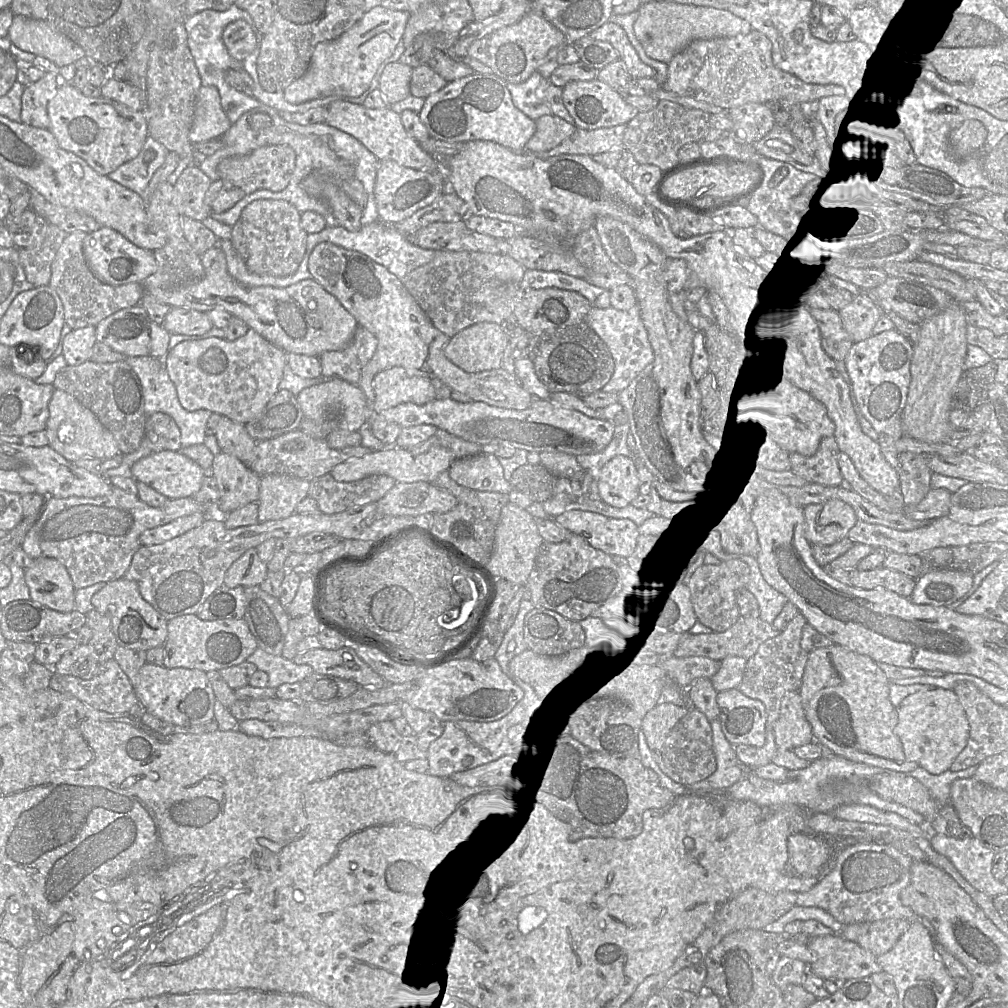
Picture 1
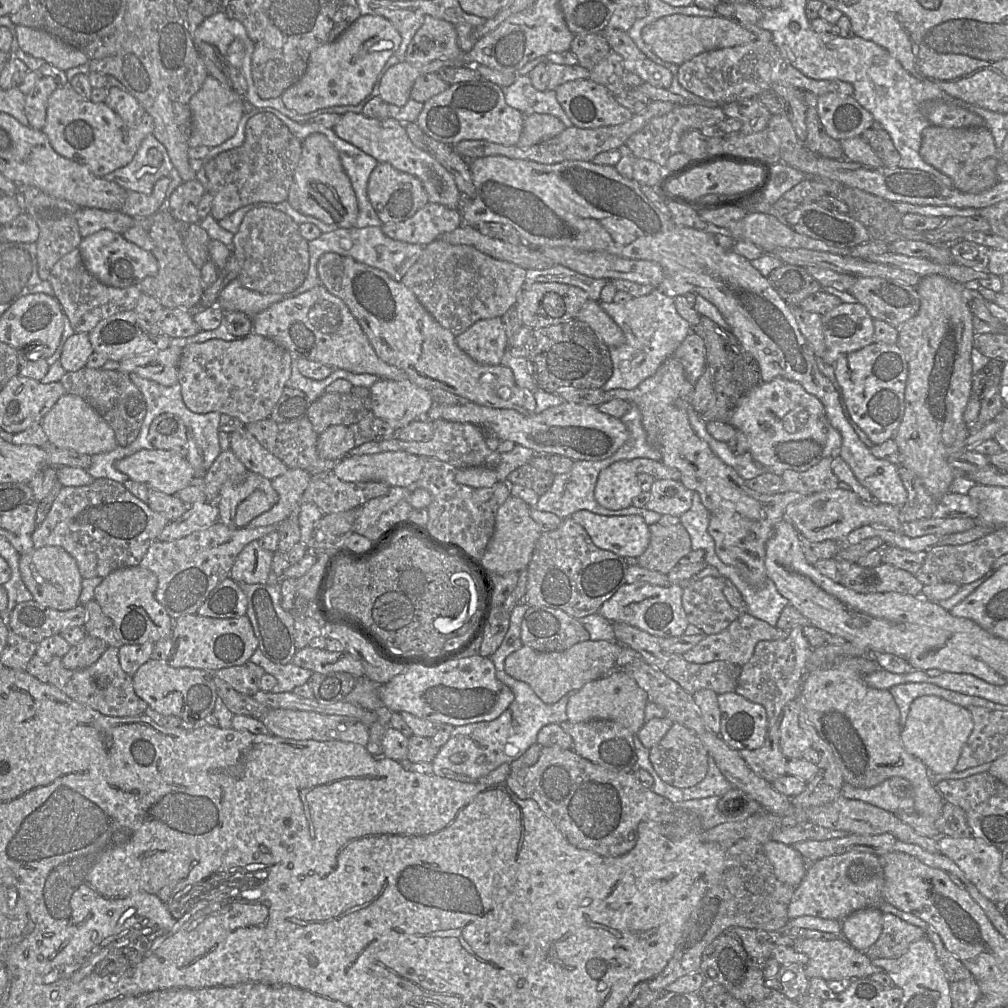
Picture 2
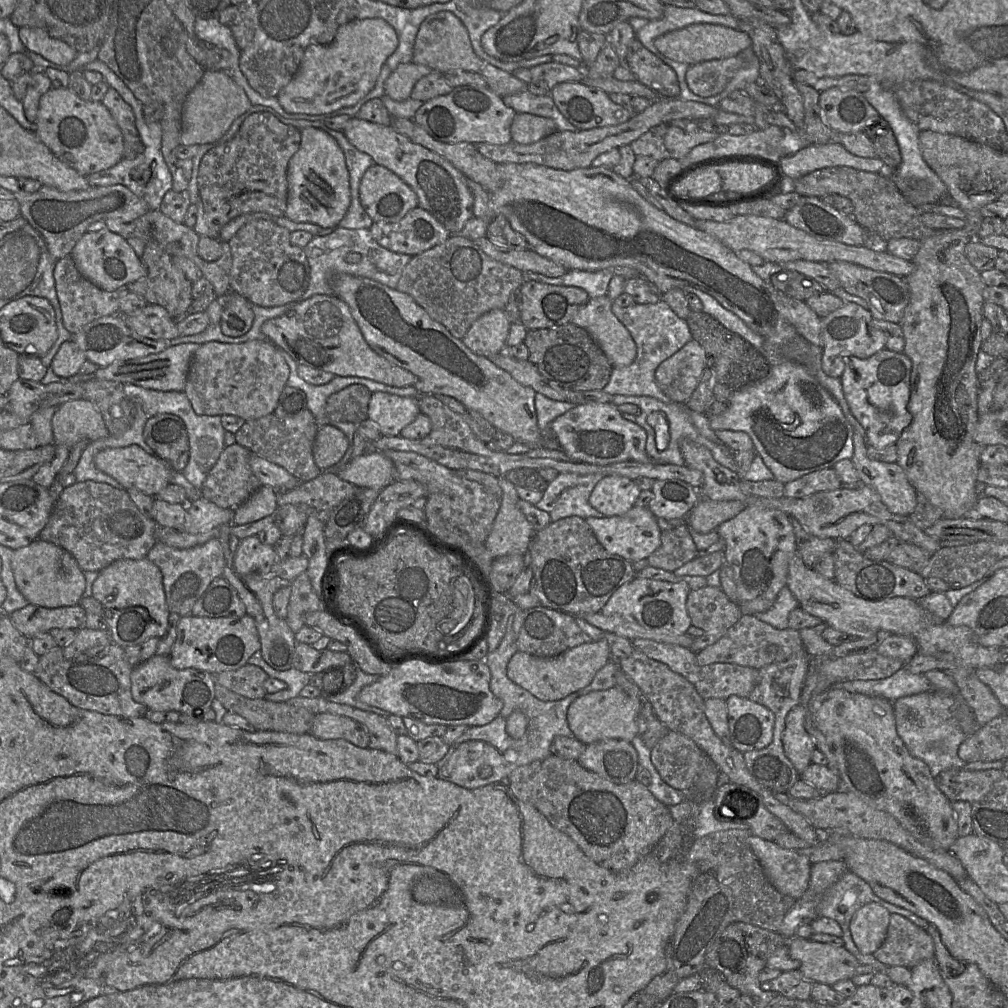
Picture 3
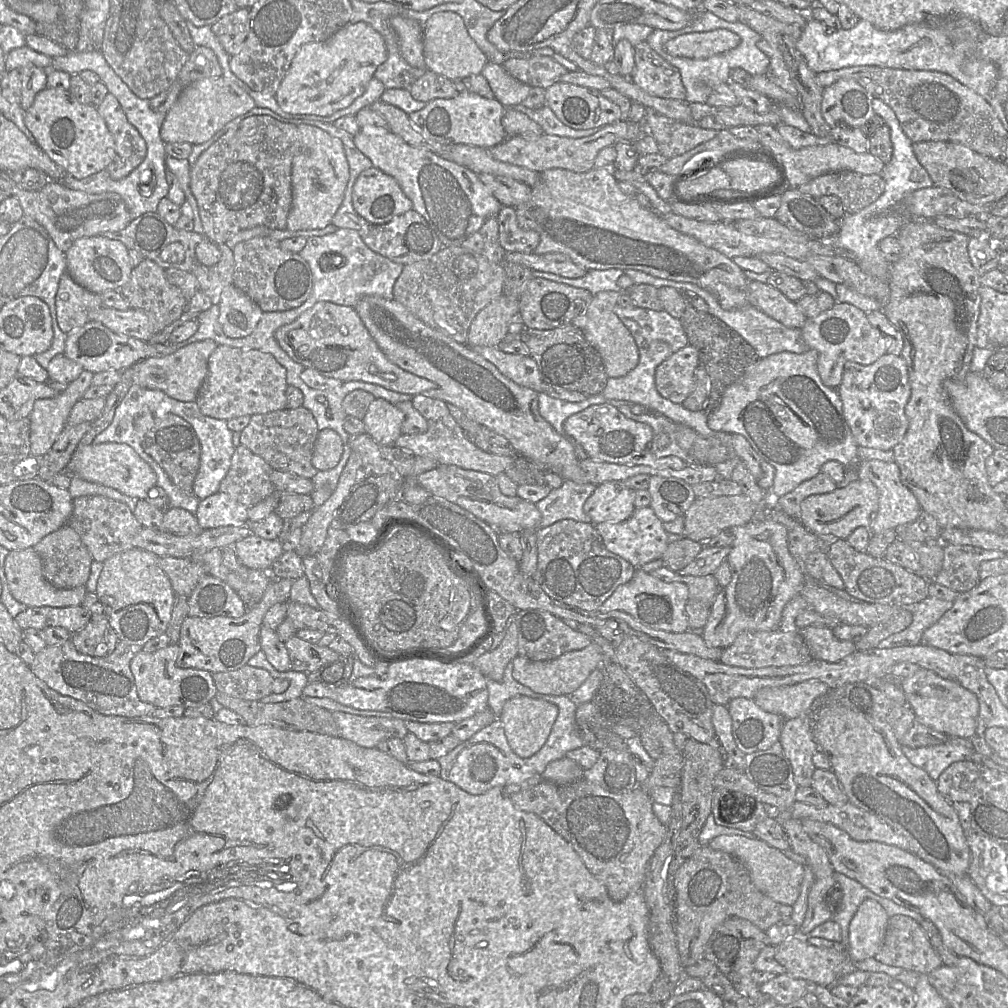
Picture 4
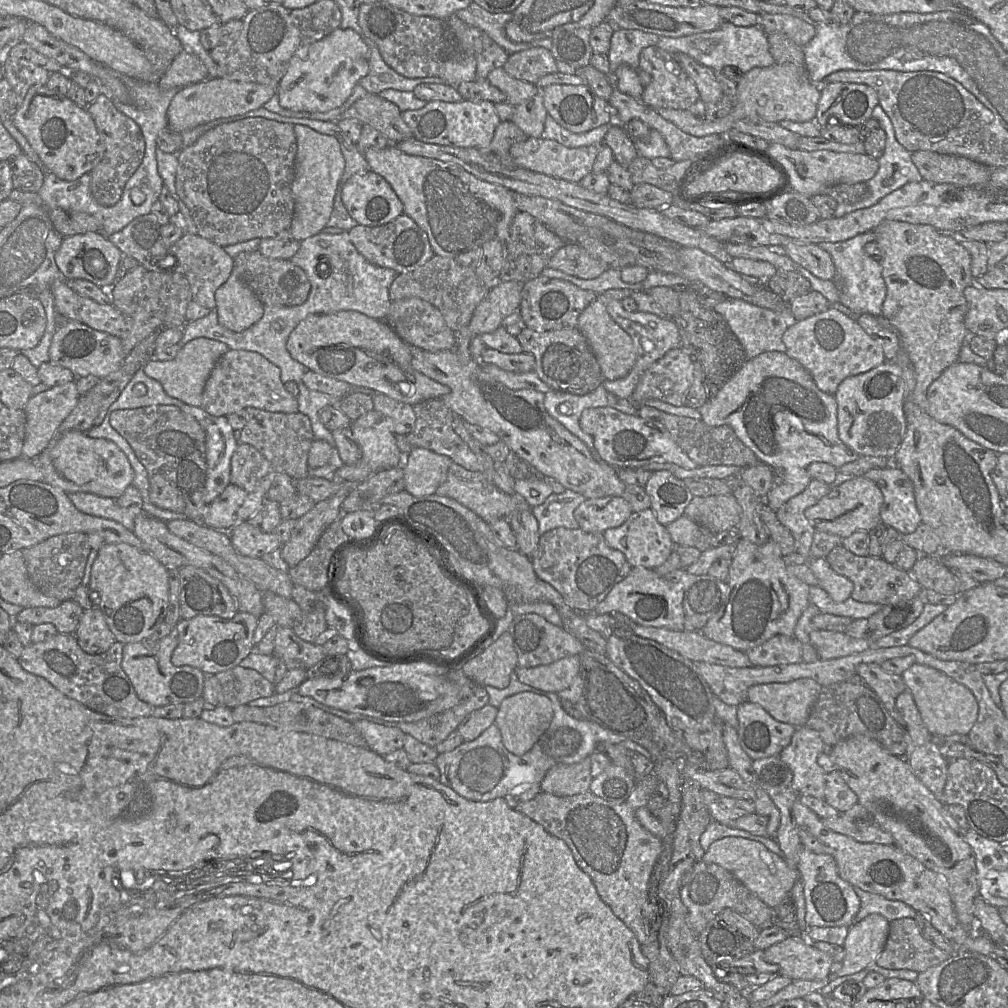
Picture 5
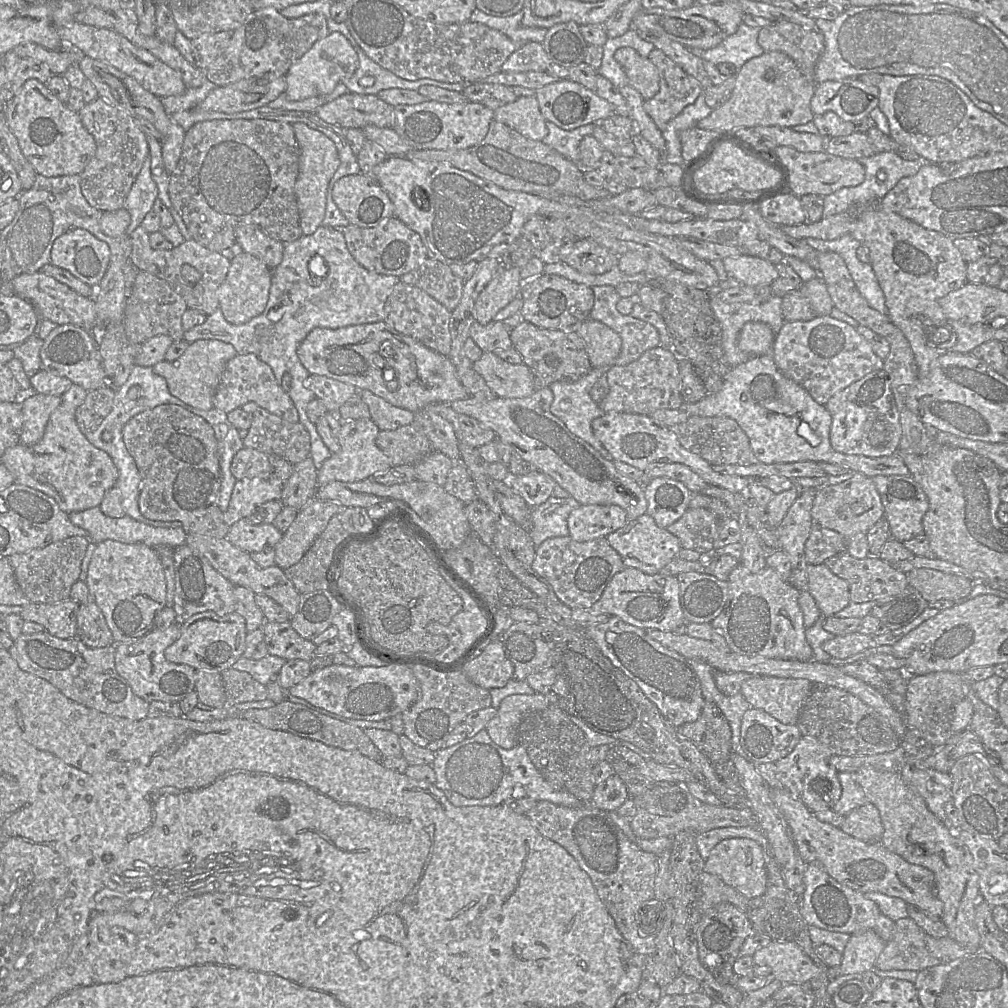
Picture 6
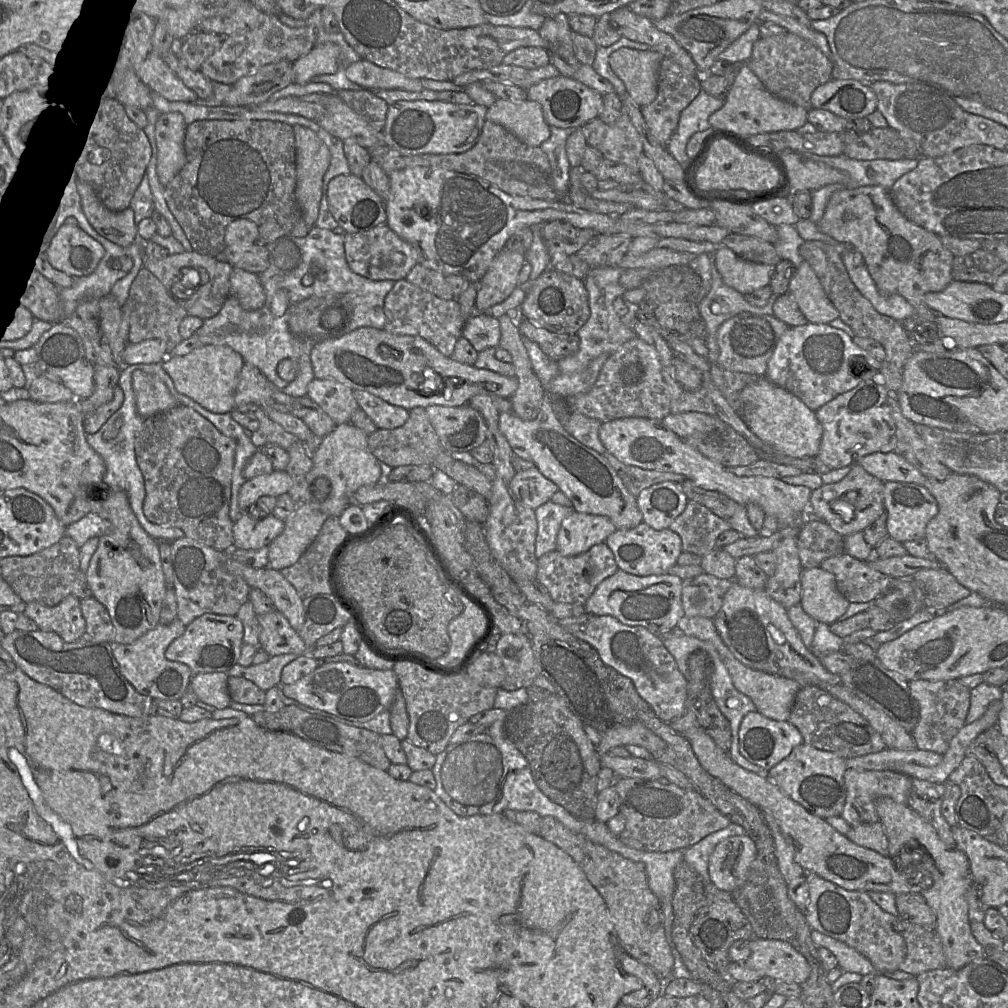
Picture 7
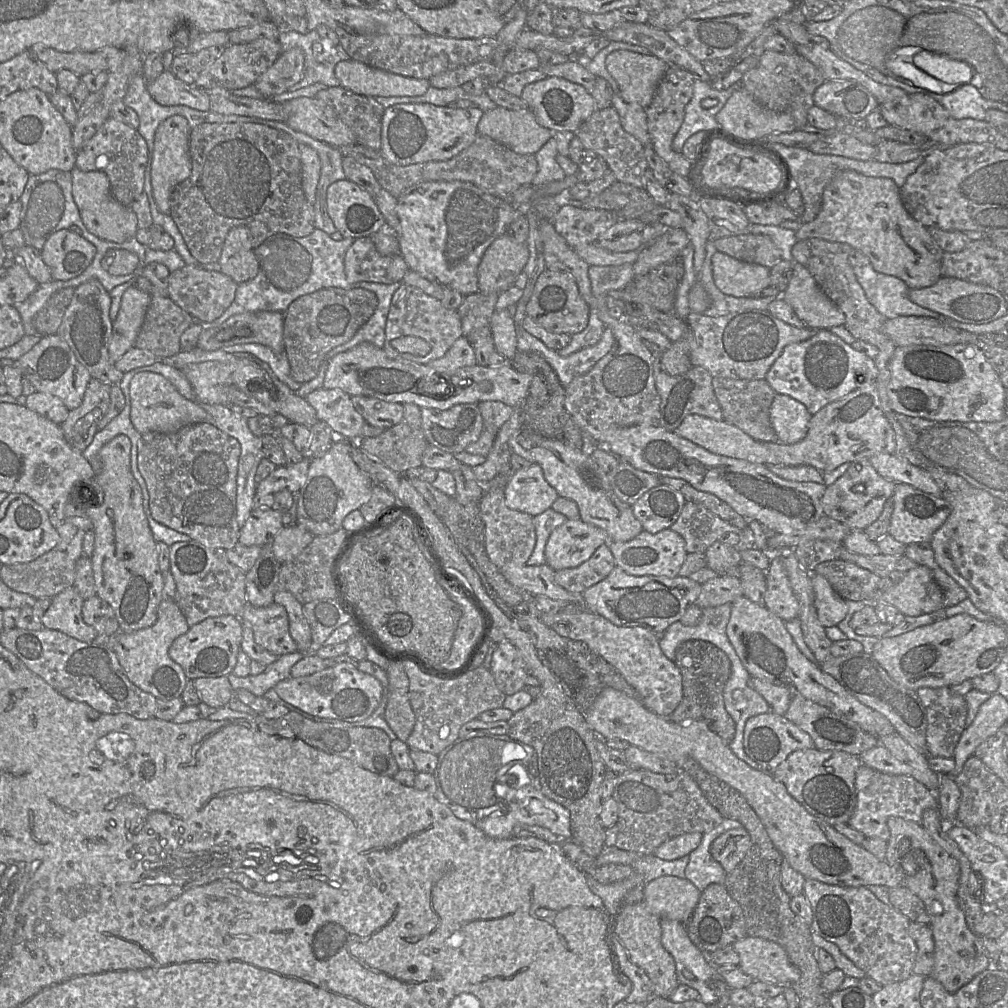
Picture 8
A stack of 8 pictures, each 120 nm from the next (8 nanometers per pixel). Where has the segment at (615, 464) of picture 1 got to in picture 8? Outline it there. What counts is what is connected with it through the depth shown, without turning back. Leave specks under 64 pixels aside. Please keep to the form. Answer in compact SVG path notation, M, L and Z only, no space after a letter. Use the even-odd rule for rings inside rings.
M567 519L551 533L547 541L545 547L546 564L554 571L575 568L587 561L604 543L609 545L609 535L605 530L585 523L581 519Z

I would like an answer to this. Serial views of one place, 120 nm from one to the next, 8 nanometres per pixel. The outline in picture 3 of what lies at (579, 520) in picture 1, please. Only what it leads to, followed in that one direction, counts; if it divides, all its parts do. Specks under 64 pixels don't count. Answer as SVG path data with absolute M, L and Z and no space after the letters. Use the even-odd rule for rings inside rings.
M633 506L625 514L585 519L598 542L611 554L619 555L631 563L647 559L661 544L661 529L657 517L647 508Z

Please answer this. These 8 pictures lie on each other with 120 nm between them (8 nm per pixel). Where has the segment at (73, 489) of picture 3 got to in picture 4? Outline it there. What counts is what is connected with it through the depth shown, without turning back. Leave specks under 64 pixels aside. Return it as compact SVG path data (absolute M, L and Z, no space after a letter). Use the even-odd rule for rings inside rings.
M103 496L73 499L73 511L66 525L79 534L92 559L101 563L114 554L133 548L133 540L143 528L126 504Z

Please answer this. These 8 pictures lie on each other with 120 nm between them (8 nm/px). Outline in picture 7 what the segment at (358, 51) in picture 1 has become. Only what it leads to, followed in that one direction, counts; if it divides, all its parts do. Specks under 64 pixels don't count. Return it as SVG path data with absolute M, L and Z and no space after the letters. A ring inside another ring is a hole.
M333 42L318 44L293 63L294 83L306 85L318 75L334 74L340 66L341 49Z

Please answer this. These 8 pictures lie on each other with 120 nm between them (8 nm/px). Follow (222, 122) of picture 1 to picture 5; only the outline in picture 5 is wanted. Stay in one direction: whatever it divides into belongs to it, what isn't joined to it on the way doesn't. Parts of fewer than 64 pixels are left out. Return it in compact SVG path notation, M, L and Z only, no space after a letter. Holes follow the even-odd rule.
M207 78L206 80L188 85L179 90L168 108L168 129L182 133L211 121L246 114L257 110L277 93L275 86L254 82L237 82L223 78Z

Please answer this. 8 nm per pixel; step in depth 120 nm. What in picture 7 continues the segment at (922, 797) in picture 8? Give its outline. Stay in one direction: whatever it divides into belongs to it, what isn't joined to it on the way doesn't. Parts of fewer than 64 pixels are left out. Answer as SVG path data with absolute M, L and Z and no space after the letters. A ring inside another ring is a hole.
M847 768L844 773L844 784L846 788L846 801L841 817L851 826L862 823L874 823L879 821L875 808L875 800L886 796L898 803L907 804L911 791L912 778L893 770L856 770Z

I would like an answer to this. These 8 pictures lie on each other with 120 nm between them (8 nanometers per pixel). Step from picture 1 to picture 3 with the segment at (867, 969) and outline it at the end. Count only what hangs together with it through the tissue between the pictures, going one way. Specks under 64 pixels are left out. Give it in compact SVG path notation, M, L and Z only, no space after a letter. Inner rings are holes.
M797 936L786 940L790 958L800 962L799 970L808 981L832 986L856 975L859 962L844 946Z

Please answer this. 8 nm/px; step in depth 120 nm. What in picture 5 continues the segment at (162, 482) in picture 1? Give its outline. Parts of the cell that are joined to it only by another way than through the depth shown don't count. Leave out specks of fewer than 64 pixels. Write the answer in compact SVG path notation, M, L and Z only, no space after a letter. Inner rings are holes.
M69 431L56 435L50 444L35 458L30 459L40 467L44 482L58 487L66 493L87 492L101 497L118 498L132 485L134 471L125 453L112 441L102 438L91 438L86 433Z

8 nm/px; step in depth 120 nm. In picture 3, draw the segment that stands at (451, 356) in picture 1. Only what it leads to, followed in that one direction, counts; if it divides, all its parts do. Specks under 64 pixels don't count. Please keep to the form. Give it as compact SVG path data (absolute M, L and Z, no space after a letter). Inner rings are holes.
M493 309L471 325L462 342L475 354L489 357L507 345L510 326L504 309Z

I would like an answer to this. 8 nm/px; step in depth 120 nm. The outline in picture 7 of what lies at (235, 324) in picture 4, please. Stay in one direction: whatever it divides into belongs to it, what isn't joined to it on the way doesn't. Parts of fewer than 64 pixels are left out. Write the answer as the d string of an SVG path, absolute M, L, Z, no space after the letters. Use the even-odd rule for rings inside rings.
M234 267L229 279L230 295L234 296L246 311L261 308L265 303L265 292L259 275Z

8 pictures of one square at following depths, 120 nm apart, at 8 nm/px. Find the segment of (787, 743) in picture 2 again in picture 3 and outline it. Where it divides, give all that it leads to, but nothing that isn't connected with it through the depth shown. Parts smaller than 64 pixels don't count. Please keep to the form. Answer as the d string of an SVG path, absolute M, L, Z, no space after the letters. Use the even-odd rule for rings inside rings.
M801 704L793 707L787 714L782 741L784 754L791 761L797 773L800 775L812 763L811 755L816 749L812 737L805 729L805 708Z

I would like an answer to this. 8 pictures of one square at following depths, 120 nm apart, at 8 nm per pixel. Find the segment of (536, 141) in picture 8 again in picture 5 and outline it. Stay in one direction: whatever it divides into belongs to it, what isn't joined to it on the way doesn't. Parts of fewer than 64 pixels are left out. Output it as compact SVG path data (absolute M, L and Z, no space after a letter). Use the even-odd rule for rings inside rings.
M542 92L514 107L511 121L528 137L540 138L544 130L548 112L544 106Z

